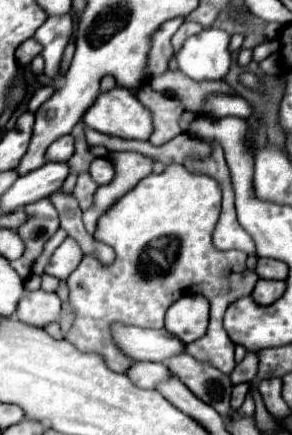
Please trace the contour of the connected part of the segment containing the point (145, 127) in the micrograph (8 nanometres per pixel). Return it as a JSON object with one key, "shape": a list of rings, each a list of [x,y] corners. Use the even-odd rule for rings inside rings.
{"shape":[[[116,87],[108,93],[100,93],[96,105],[92,105],[92,109],[88,109],[88,113],[84,115],[84,123],[90,129],[120,139],[148,141],[154,131],[152,111],[146,109],[134,97],[134,93],[122,87]],[[96,125],[120,125],[120,135],[118,127],[96,127]]]}

